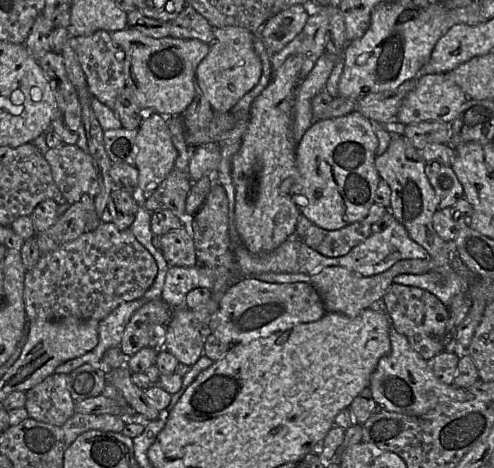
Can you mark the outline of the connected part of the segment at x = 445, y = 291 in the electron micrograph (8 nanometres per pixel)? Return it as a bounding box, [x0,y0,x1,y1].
[393,269,468,313]

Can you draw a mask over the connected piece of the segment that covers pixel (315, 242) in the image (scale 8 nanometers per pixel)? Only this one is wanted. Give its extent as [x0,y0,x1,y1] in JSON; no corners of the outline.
[303,203,389,257]

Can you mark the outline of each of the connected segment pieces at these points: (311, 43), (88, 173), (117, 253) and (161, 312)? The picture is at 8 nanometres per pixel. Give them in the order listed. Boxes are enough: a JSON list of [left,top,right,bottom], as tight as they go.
[[272,3,328,82],[44,144,100,205],[23,222,156,323],[119,298,174,357]]

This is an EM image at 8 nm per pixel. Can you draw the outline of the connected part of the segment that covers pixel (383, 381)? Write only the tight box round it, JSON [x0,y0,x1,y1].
[370,324,475,415]

